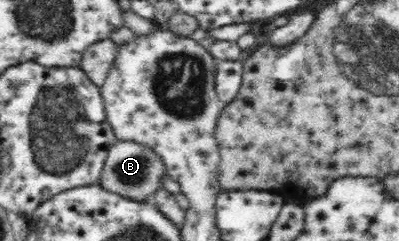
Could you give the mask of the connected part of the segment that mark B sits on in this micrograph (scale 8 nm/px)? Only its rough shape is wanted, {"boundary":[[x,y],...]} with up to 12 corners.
{"boundary":[[116,140],[98,183],[133,201],[163,190],[166,165],[147,144]]}

